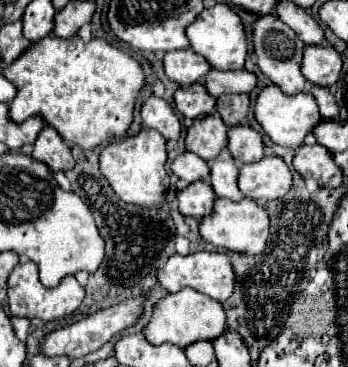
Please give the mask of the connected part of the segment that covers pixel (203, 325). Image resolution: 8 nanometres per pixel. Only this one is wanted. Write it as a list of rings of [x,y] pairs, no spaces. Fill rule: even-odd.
[[[184,288],[176,294],[168,294],[166,298],[162,298],[152,312],[152,318],[148,322],[148,326],[142,330],[144,338],[152,344],[164,344],[170,342],[178,348],[184,348],[192,342],[198,340],[212,340],[216,336],[220,336],[226,328],[226,314],[220,302],[206,298],[204,294]]]

